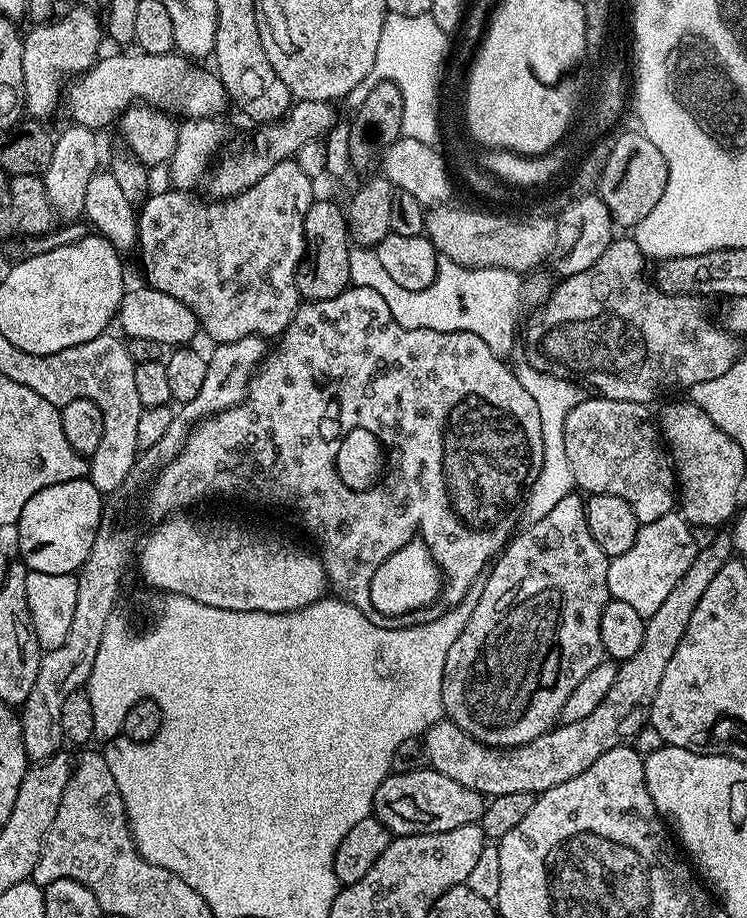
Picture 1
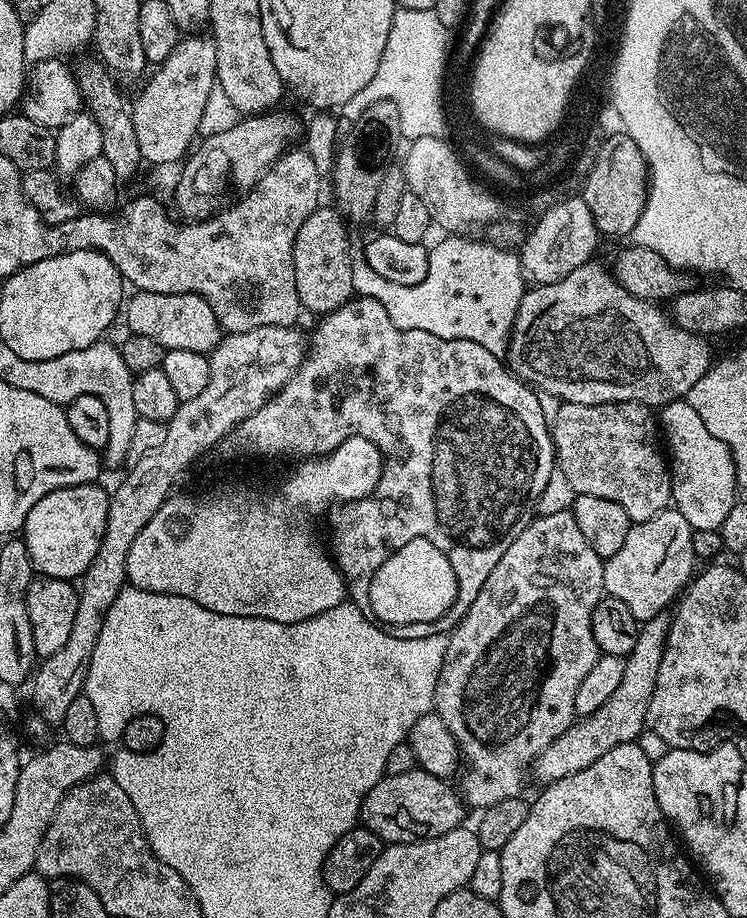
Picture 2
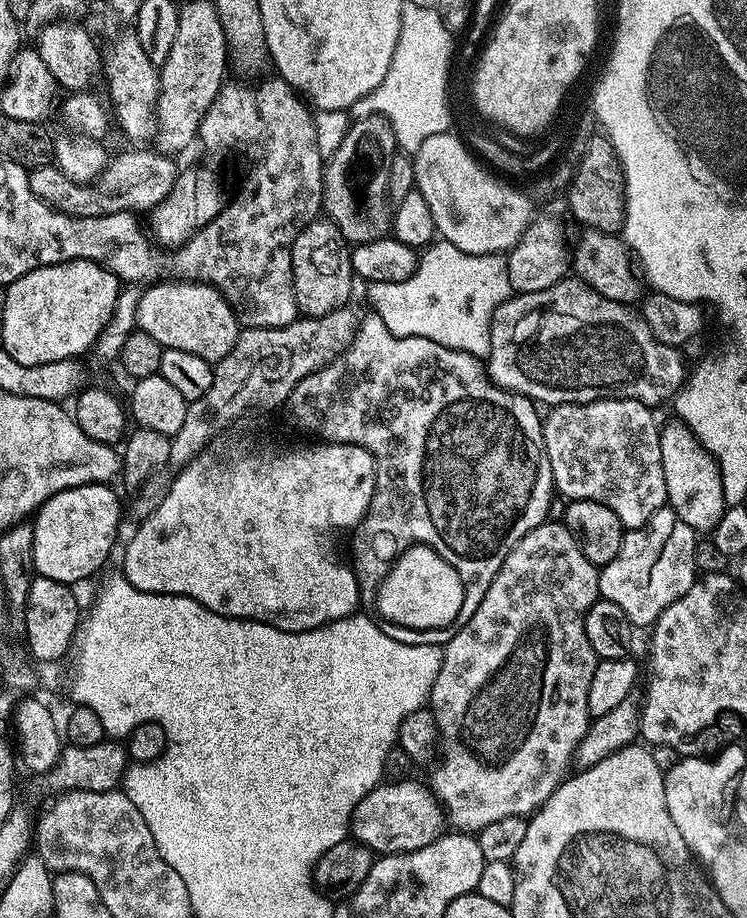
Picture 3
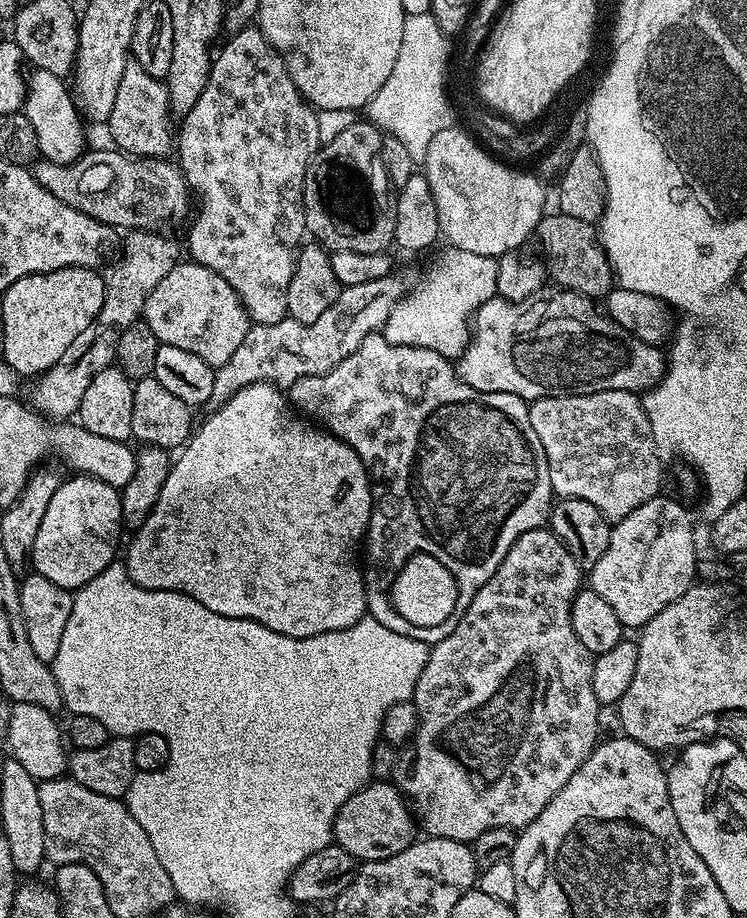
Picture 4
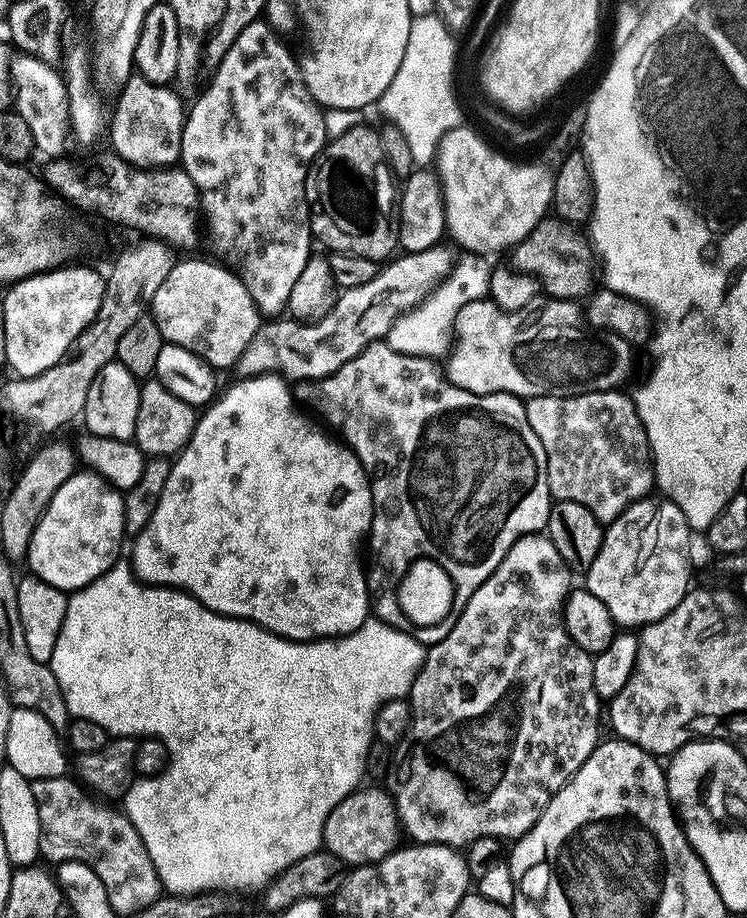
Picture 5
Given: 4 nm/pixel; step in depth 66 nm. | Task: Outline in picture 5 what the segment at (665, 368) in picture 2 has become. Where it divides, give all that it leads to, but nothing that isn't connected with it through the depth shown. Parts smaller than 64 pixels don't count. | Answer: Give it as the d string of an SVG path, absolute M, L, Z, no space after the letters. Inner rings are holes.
M491 298L466 302L458 310L454 327L454 339L451 341L450 351L446 356L446 361L448 360L448 370L446 368L447 380L454 386L458 386L462 390L470 390L479 396L482 394L494 394L495 392L508 392L512 396L521 398L530 396L577 396L583 392L610 392L619 389L621 387L620 383L624 380L625 340L621 336L614 335L613 332L597 332L589 328L582 313L581 305L577 301L549 299L544 303L548 304L542 305L541 308L529 306L517 312L503 312Z

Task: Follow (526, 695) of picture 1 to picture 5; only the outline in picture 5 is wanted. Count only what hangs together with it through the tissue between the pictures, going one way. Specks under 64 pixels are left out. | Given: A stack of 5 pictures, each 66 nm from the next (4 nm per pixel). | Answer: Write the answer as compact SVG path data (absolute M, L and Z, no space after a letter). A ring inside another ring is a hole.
M547 534L518 538L518 542L510 546L506 558L498 562L494 574L490 574L490 578L486 578L486 582L482 582L482 586L478 586L474 594L470 594L450 634L446 634L446 638L427 649L424 664L412 683L408 730L395 745L392 764L388 767L386 777L386 791L392 798L403 835L409 841L417 844L445 844L457 850L464 850L469 844L482 838L494 838L501 842L519 840L532 829L534 822L538 822L550 798L554 798L554 794L562 790L564 783L578 771L582 762L586 762L586 758L590 758L597 744L601 743L602 701L594 688L593 657L570 638L561 612L574 584L572 579L572 569L566 566L566 562L562 562L562 554L558 554L554 542L550 542Z

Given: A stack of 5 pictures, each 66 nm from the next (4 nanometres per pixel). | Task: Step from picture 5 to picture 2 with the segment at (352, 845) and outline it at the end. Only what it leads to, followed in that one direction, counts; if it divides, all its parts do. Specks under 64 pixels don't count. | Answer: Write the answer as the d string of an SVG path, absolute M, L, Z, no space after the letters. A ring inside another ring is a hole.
M414 767L406 774L385 775L384 779L379 780L366 794L366 798L360 807L359 823L368 828L378 838L389 844L406 844L409 840L429 840L438 834L446 834L450 830L461 827L465 823L464 812L466 805L461 793L455 787L451 788L448 780L440 780L434 774L423 772L420 767Z

